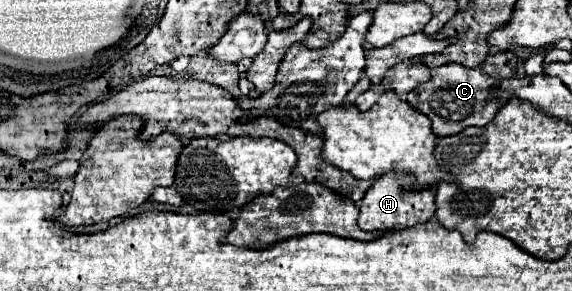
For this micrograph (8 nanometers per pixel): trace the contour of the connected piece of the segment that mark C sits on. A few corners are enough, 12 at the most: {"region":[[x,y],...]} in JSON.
{"region":[[513,51],[449,63],[405,95],[447,137],[491,121],[501,79],[525,75]]}

